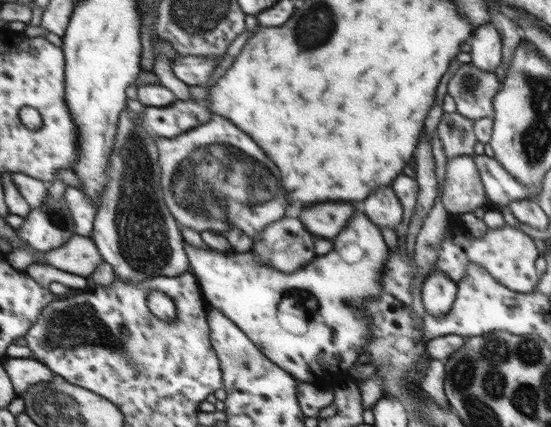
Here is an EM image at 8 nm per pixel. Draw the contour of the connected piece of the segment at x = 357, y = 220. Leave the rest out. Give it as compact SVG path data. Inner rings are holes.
M355 201L353 202L354 208L356 212L354 216L349 220L349 223L345 226L345 229L342 229L339 232L337 237L334 237L333 249L326 253L327 255L323 257L316 258L315 262L305 265L303 268L296 269L293 273L285 273L280 272L278 269L269 267L269 265L265 265L265 263L259 263L257 259L255 259L255 255L251 255L251 252L219 252L217 250L205 250L203 248L197 248L196 246L191 246L191 244L185 243L184 240L184 248L187 252L187 259L189 259L189 265L191 269L191 273L197 278L198 285L200 290L202 291L202 295L205 297L205 301L221 310L223 315L227 316L239 329L243 330L243 333L247 334L247 337L254 341L254 344L260 348L260 350L269 358L273 363L276 363L281 369L288 371L296 380L301 380L304 382L310 382L311 384L316 383L319 385L325 385L326 387L333 387L335 383L335 379L337 375L341 373L341 371L348 371L348 369L358 360L362 359L362 355L364 353L364 349L366 349L366 345L369 345L372 341L372 329L369 329L369 325L367 325L367 318L364 313L364 309L361 305L364 305L366 301L370 301L370 299L376 299L380 297L382 289L382 277L384 274L385 262L387 262L387 256L389 256L389 248L385 244L383 240L383 236L381 236L381 230L364 214L362 210L361 202ZM291 291L309 291L311 295L315 295L317 297L317 301L319 301L319 307L317 307L317 311L313 311L311 313L311 321L308 321L308 331L305 334L300 336L295 336L289 331L285 330L279 320L277 313L277 306L281 299L287 297Z

